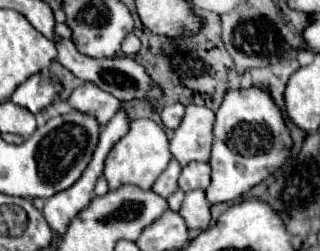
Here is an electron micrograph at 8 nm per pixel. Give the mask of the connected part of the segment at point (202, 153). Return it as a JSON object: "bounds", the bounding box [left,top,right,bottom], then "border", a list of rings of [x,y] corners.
{"bounds":[171,104,215,166],"border":[[[189,104],[181,126],[175,130],[171,140],[171,154],[181,166],[197,160],[209,162],[213,146],[213,124],[215,112],[207,106]]]}

